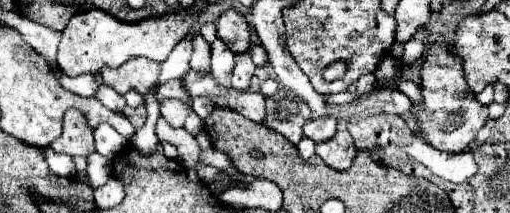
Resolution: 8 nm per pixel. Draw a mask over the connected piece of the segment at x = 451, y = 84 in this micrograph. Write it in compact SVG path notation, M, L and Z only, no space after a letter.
M438 40L428 48L420 74L422 74L420 86L424 102L414 112L414 118L418 120L418 130L438 150L446 152L466 150L468 144L476 140L478 130L486 124L488 110L486 106L478 104L474 94L468 90L462 62L452 52L446 50L446 44L442 40Z

